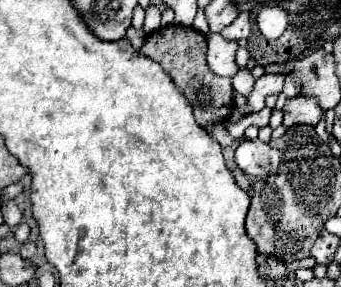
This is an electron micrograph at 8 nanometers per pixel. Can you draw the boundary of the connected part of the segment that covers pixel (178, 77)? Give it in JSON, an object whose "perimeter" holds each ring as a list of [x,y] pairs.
{"perimeter":[[[170,25],[164,29],[154,31],[144,47],[140,49],[146,57],[158,61],[162,69],[172,77],[176,87],[190,99],[194,107],[194,117],[200,123],[200,127],[210,127],[214,123],[226,121],[234,109],[232,101],[232,79],[230,77],[218,77],[210,71],[206,63],[206,37],[198,33],[194,27],[184,27],[184,25]]]}

